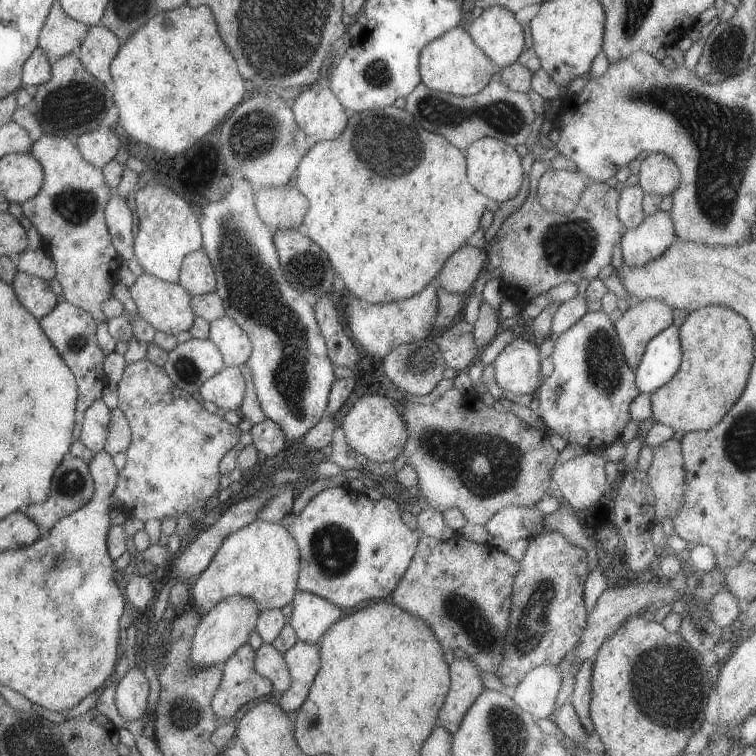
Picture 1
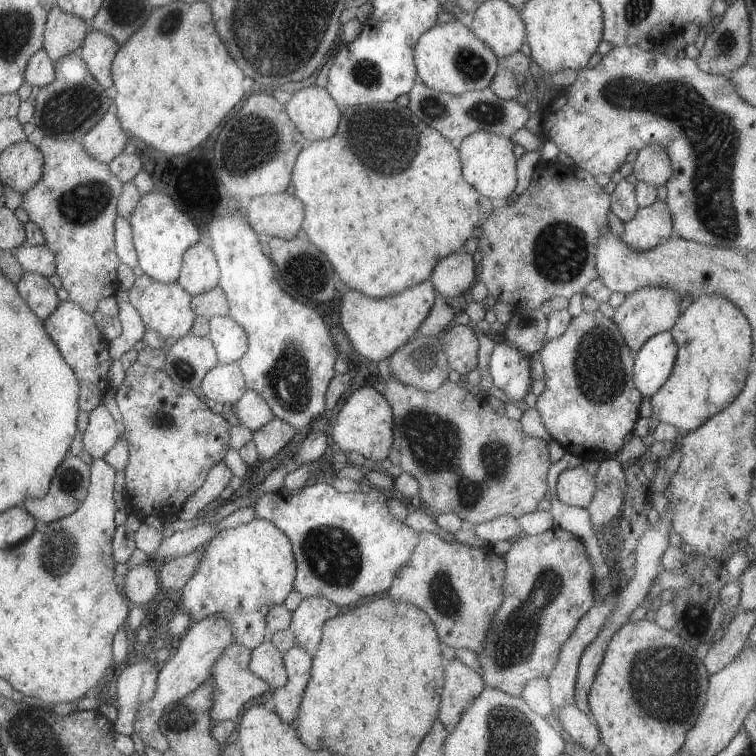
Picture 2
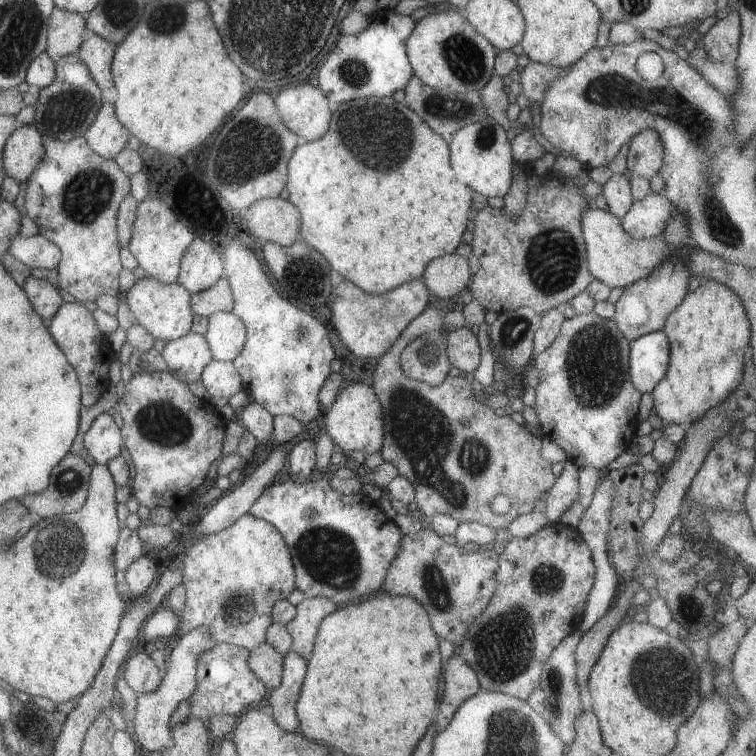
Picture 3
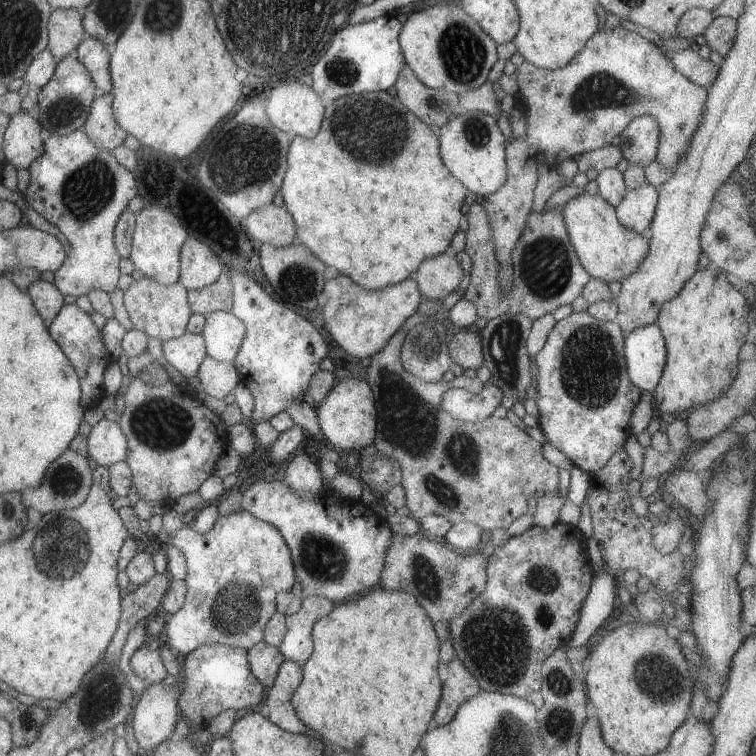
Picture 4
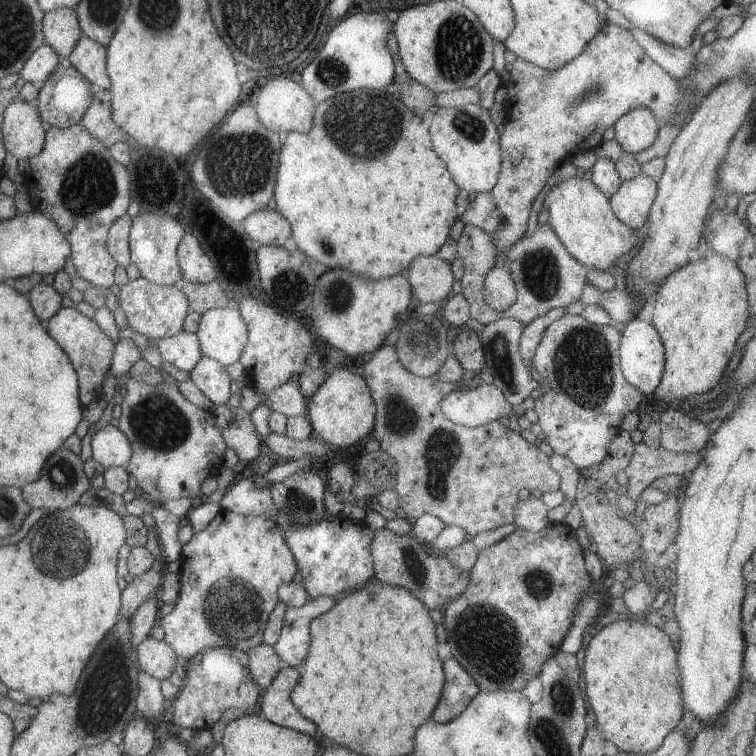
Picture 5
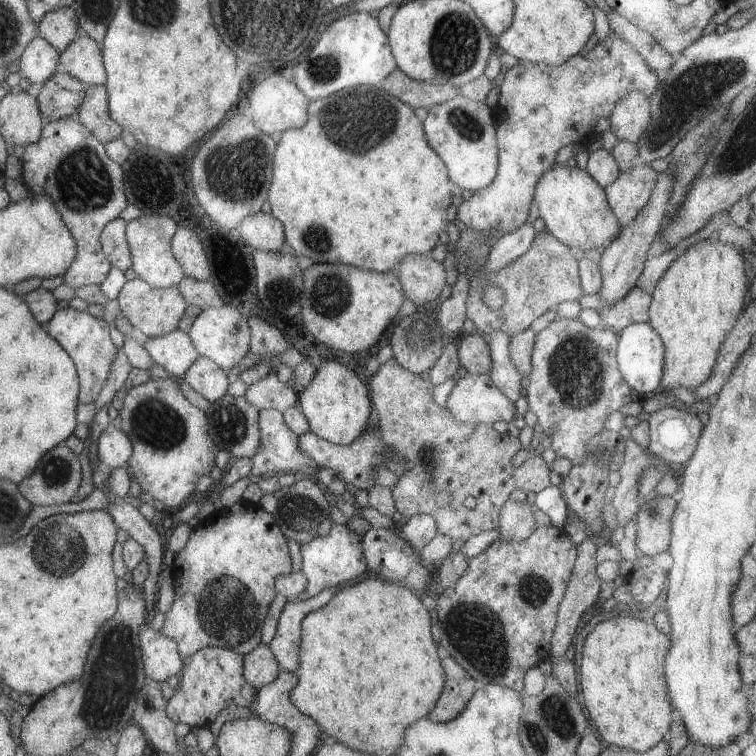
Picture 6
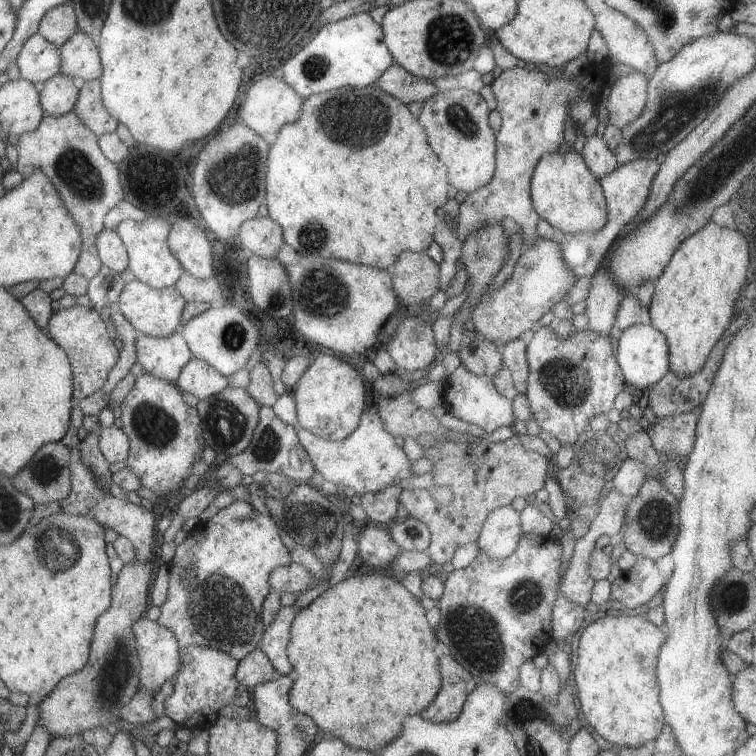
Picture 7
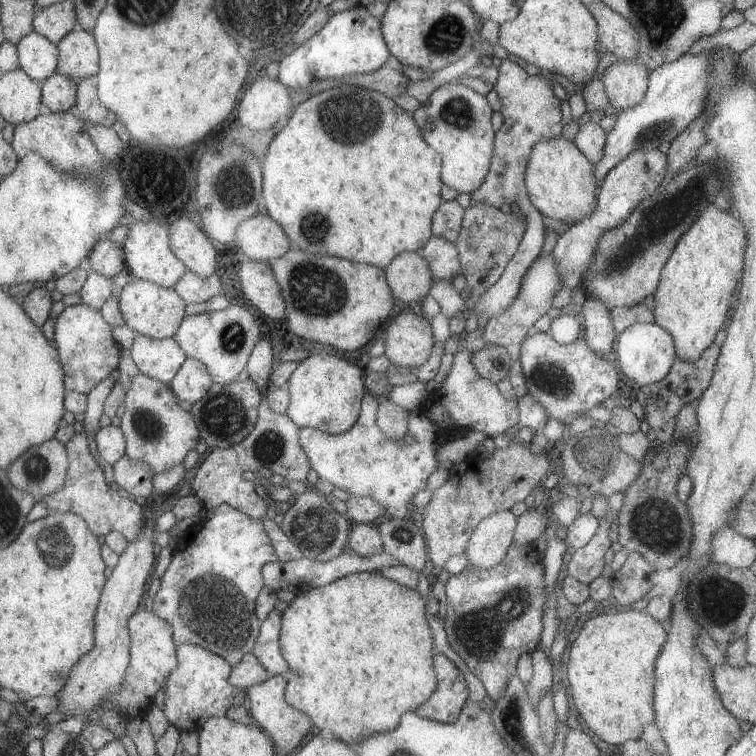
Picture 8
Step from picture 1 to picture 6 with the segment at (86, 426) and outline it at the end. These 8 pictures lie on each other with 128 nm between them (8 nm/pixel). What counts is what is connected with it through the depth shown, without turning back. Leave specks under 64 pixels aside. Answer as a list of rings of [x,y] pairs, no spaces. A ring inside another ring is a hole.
[[[110,423],[98,440],[99,460],[112,470],[123,467],[124,463],[129,462],[132,454],[133,447],[130,438]]]

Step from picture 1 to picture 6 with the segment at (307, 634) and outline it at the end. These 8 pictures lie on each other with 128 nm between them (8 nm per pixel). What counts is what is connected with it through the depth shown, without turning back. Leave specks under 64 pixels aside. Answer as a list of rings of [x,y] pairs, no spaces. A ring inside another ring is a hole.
[[[342,585],[328,587],[320,594],[302,602],[288,602],[281,613],[270,651],[283,671],[300,673],[301,623],[313,611],[319,610],[340,592]]]

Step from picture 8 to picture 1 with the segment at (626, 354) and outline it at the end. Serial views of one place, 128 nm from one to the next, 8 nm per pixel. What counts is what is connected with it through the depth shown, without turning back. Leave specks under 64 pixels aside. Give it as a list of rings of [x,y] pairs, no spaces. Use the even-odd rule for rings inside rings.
[[[675,325],[666,327],[648,342],[642,362],[636,368],[636,386],[641,393],[651,395],[678,372],[682,361],[680,330]]]

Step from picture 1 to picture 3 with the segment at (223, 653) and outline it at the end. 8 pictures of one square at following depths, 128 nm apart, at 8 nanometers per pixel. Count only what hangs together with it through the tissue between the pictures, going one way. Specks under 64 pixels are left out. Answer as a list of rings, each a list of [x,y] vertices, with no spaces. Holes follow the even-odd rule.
[[[201,627],[186,635],[180,636],[178,646],[170,652],[170,658],[163,670],[163,680],[160,687],[153,692],[138,695],[138,706],[134,724],[134,734],[136,740],[145,750],[150,750],[150,754],[162,752],[164,749],[170,749],[176,744],[171,728],[171,717],[177,710],[177,707],[188,700],[197,688],[197,659],[205,651],[210,651],[216,643],[210,636],[205,627]]]

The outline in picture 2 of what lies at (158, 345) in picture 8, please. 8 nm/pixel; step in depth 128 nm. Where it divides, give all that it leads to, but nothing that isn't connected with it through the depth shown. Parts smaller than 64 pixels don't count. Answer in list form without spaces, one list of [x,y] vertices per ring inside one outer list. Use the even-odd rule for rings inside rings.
[[[190,332],[168,350],[164,369],[174,384],[194,390],[218,363],[219,358],[209,337],[202,338]]]

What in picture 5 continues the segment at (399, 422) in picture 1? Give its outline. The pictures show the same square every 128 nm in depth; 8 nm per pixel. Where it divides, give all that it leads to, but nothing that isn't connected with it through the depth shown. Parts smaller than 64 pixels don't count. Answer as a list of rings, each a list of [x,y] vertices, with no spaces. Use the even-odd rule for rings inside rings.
[[[336,368],[332,374],[327,375],[325,382],[315,394],[307,398],[306,418],[312,429],[335,449],[348,448],[370,437],[375,426],[376,414],[377,407],[364,378],[344,368]]]

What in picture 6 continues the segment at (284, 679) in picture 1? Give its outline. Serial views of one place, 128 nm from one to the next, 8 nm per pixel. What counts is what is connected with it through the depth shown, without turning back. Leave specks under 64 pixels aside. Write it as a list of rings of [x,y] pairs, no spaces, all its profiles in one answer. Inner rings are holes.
[[[259,645],[243,658],[243,676],[256,690],[274,682],[281,671],[268,645]]]

